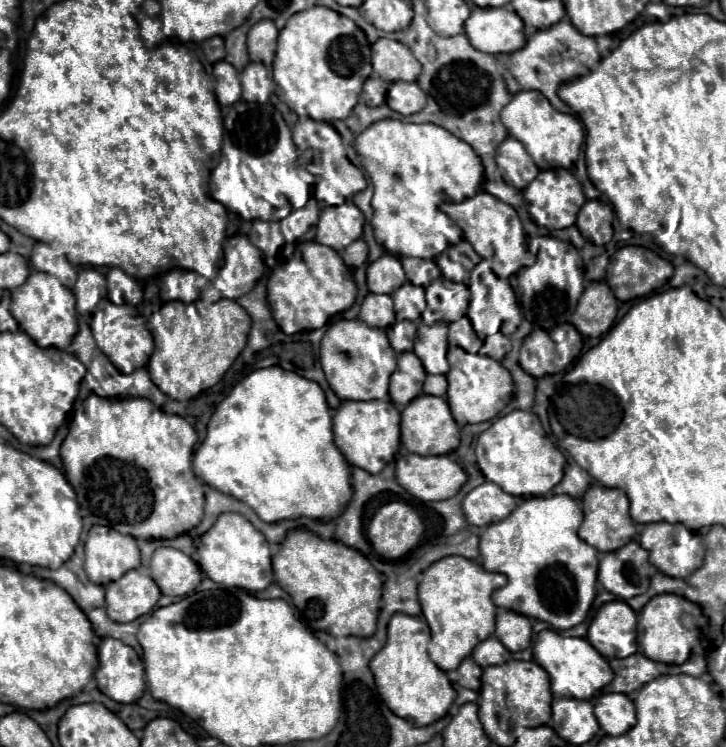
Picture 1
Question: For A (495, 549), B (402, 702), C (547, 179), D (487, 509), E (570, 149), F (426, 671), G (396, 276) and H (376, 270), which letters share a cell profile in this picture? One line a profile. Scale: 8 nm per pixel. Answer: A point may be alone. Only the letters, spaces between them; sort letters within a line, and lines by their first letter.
A
B F
C
D
E
G H

